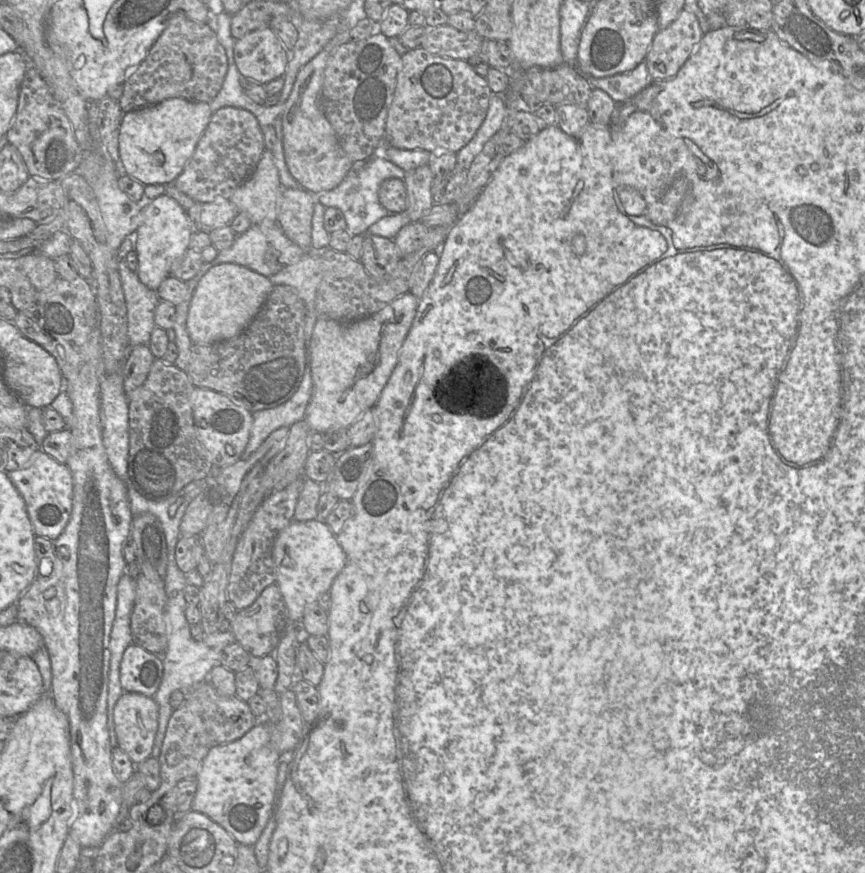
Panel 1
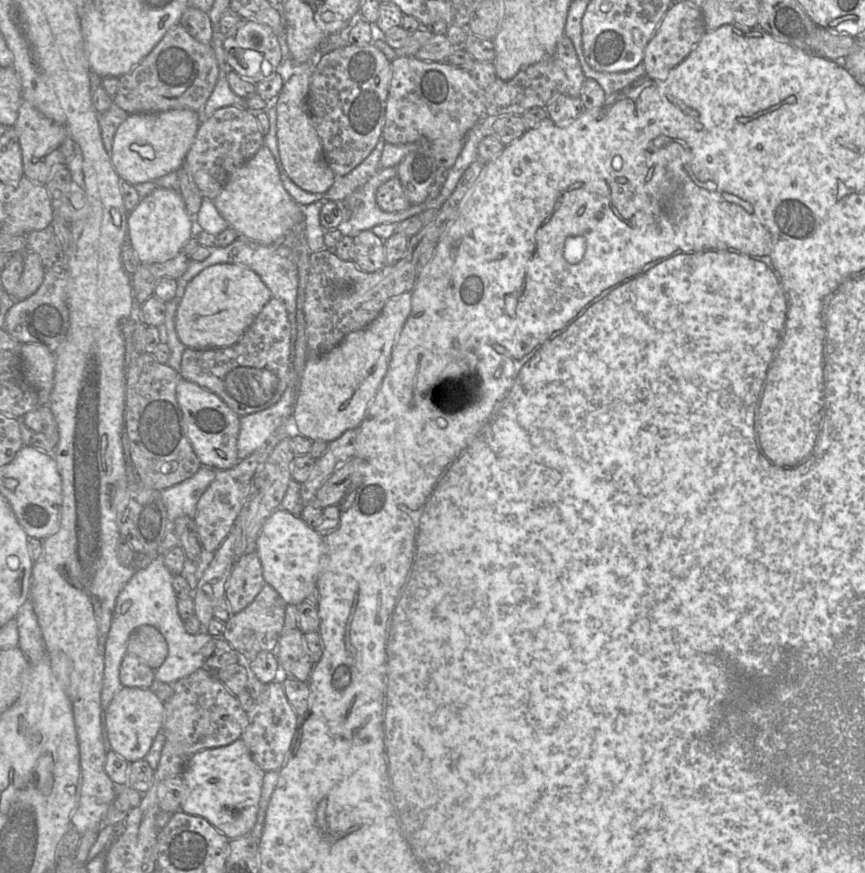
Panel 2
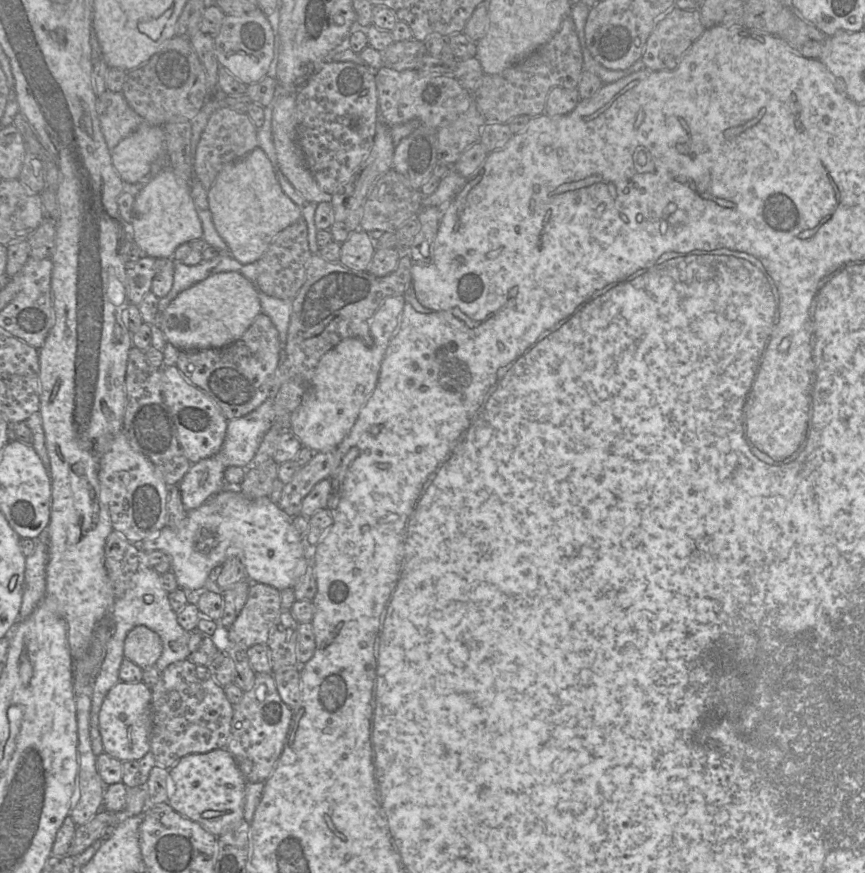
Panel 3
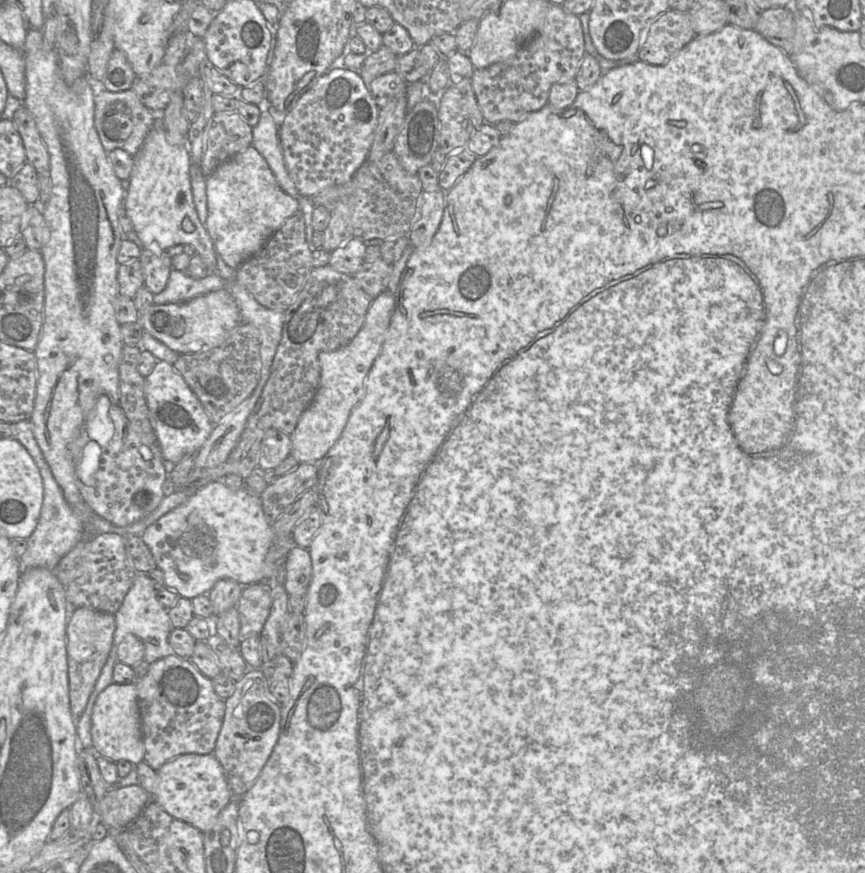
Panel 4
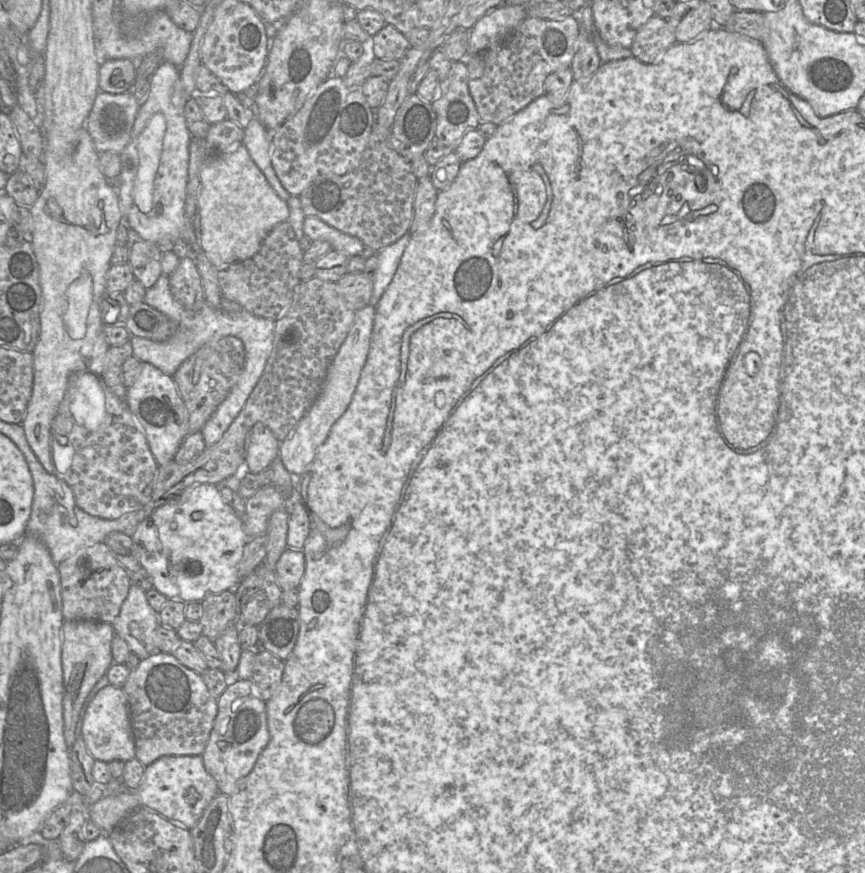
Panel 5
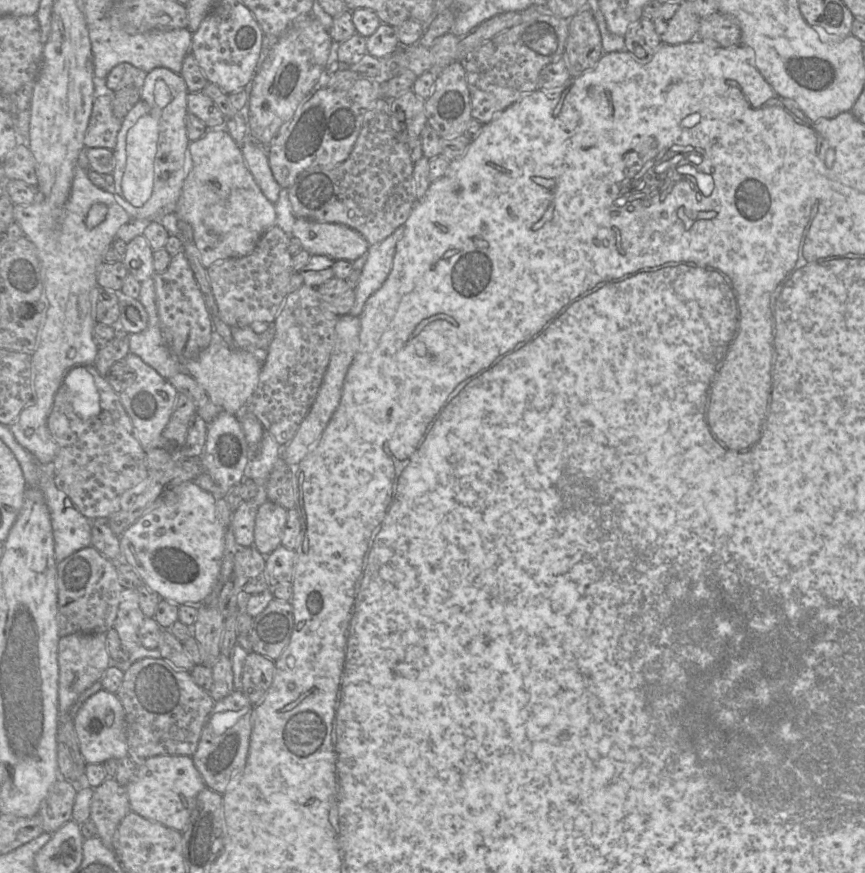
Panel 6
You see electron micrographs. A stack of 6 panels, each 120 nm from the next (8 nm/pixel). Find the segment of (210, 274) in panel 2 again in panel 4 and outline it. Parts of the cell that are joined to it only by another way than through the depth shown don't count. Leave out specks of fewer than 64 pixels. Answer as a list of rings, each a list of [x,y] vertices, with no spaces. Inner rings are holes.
[[[225,288],[184,303],[152,304],[139,311],[138,322],[145,332],[178,354],[191,354],[219,346],[241,324],[239,308]]]

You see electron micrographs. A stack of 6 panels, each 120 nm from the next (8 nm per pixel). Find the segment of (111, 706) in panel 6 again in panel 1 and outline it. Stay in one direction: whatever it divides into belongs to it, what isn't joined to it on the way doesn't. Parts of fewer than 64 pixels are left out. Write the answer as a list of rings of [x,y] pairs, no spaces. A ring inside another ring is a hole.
[[[123,692],[113,712],[118,747],[136,766],[151,757],[158,730],[154,696]]]

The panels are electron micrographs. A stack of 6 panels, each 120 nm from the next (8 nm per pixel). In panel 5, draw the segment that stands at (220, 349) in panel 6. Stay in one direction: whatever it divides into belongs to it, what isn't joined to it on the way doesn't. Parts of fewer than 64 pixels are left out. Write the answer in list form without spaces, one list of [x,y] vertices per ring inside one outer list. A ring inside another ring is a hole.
[[[163,273],[156,283],[146,290],[143,301],[171,320],[174,324],[174,334],[163,342],[131,335],[132,356],[135,356],[141,362],[151,363],[169,376],[173,377],[179,366],[209,341],[234,336],[244,344],[245,364],[243,372],[227,397],[219,404],[201,430],[206,447],[211,446],[222,437],[238,416],[262,376],[273,348],[276,320],[256,316],[247,310],[228,314],[221,308],[214,308],[208,303],[205,303],[198,311],[188,310],[173,297],[170,290],[169,275]]]

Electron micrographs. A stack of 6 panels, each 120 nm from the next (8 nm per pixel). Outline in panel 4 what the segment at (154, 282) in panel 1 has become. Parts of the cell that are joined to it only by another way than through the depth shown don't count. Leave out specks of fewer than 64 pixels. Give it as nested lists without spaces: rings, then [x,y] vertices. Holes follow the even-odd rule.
[[[156,114],[158,121],[150,130],[140,151],[134,156],[134,165],[129,178],[129,188],[126,192],[123,206],[130,218],[133,231],[137,234],[142,248],[149,250],[167,251],[175,245],[191,245],[196,249],[207,267],[212,271],[217,266],[216,250],[205,226],[199,220],[192,194],[190,181],[191,157],[188,146],[172,145],[166,140],[165,130],[160,122],[160,115]]]

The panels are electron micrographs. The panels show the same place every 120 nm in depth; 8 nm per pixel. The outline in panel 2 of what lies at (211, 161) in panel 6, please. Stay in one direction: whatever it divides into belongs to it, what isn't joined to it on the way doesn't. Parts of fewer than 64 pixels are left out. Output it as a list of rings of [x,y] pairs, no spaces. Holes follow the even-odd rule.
[[[265,145],[231,173],[213,203],[240,236],[263,245],[279,244],[293,226],[304,220],[302,207],[285,190],[275,159]]]

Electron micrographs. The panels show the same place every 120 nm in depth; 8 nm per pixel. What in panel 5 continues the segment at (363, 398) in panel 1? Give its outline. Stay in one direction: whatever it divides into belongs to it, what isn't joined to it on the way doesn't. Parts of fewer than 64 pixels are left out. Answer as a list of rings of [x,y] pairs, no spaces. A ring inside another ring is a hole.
[[[366,305],[355,312],[354,322],[330,363],[322,389],[289,437],[279,446],[279,457],[293,475],[299,475],[313,461],[318,448],[327,439],[332,427],[348,408],[365,367],[374,325],[376,307]]]

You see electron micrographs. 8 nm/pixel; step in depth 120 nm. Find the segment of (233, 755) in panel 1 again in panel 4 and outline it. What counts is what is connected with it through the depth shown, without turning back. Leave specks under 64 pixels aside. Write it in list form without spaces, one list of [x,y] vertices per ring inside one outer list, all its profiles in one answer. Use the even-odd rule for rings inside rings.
[[[188,753],[169,760],[157,770],[155,792],[151,798],[174,818],[206,832],[213,827],[219,813],[233,796],[223,768],[213,753]]]

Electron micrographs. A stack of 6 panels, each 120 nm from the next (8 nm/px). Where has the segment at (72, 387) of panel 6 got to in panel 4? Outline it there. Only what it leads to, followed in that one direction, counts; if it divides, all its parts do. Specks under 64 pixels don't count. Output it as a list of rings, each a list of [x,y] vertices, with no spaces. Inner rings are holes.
[[[99,395],[88,413],[84,429],[92,441],[106,447],[114,433],[114,425],[109,417],[111,403],[106,395]]]

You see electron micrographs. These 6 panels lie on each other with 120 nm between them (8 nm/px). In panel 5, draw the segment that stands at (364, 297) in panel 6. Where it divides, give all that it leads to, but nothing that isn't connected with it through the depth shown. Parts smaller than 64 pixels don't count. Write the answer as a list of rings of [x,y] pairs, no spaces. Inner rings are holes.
[[[407,232],[394,243],[376,250],[378,266],[372,273],[373,291],[369,304],[376,307],[382,295],[390,285],[402,255],[411,240],[411,233]]]

